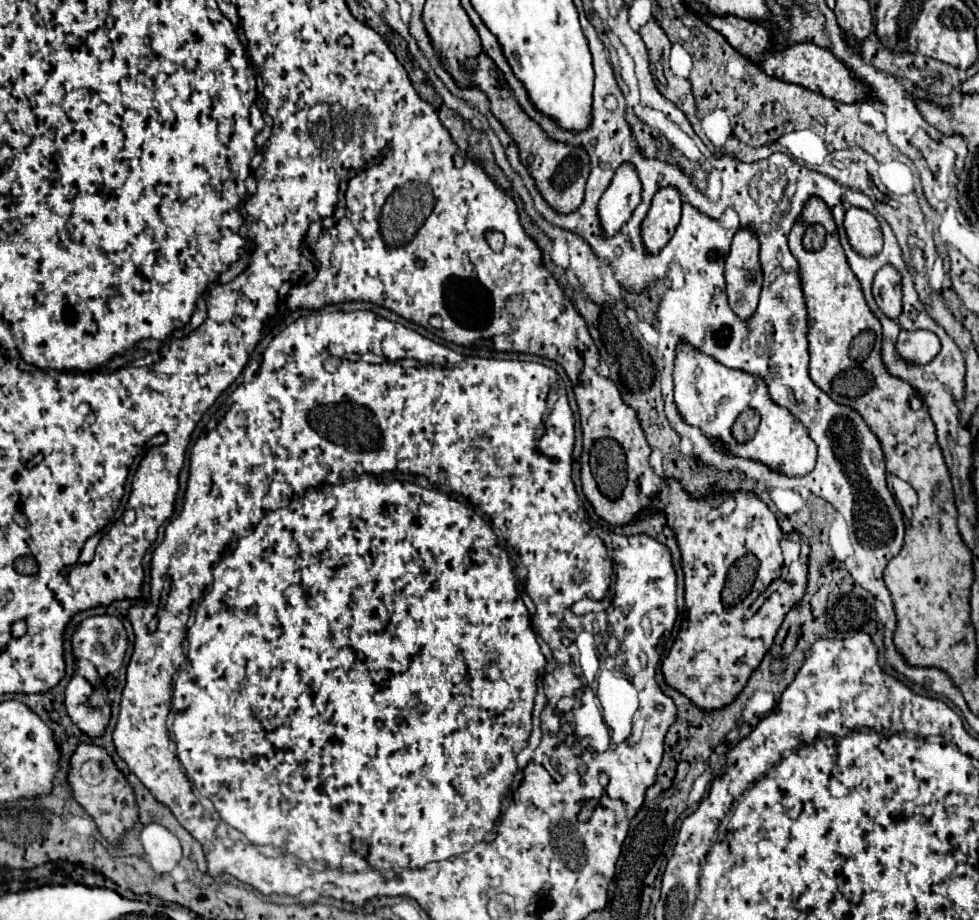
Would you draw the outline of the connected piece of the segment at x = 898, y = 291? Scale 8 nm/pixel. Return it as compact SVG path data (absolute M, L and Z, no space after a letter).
M884 265L874 277L874 299L880 309L890 317L896 319L902 313L902 277L892 265Z

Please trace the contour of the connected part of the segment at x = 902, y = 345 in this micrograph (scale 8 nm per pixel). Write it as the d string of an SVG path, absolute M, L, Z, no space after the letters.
M916 329L916 331L900 331L896 349L904 361L910 363L930 363L938 351L940 351L940 339L936 333L926 331L926 329Z

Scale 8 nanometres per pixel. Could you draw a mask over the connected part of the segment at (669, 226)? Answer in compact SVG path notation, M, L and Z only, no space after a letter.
M662 187L642 223L642 239L650 253L658 253L674 235L682 215L682 195L676 187Z

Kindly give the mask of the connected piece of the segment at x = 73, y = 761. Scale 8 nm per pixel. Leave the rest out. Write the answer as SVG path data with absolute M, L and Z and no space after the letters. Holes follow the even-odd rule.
M80 743L76 747L76 751L72 753L70 757L70 771L68 771L68 783L72 787L72 793L74 793L74 799L94 817L100 833L110 841L110 843L118 843L120 835L126 831L126 829L132 829L132 825L138 821L138 809L136 809L136 801L134 801L134 791L130 787L130 783L124 779L124 775L116 769L116 765L112 763L110 755L98 747L98 745L92 745L92 743ZM84 761L100 761L106 777L104 781L98 785L98 787L92 787L88 783L82 781L80 777L80 767Z

